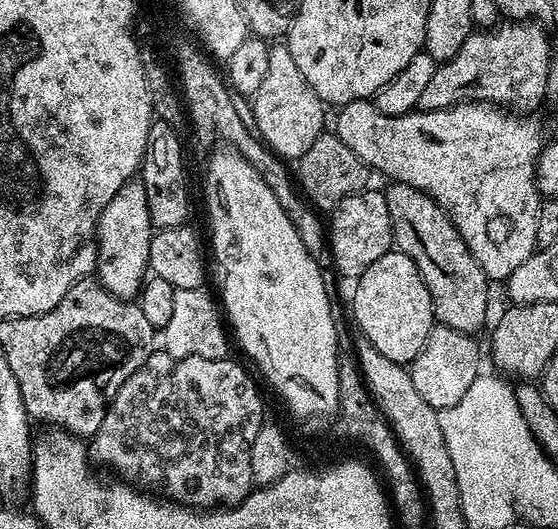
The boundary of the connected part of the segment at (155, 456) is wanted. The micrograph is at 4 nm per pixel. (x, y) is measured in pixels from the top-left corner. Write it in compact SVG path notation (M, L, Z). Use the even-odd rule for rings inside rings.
M158 349L120 385L100 429L89 440L88 451L115 467L123 480L159 487L173 502L199 509L237 505L252 487L248 433L255 430L261 415L258 387L232 357L174 358Z

